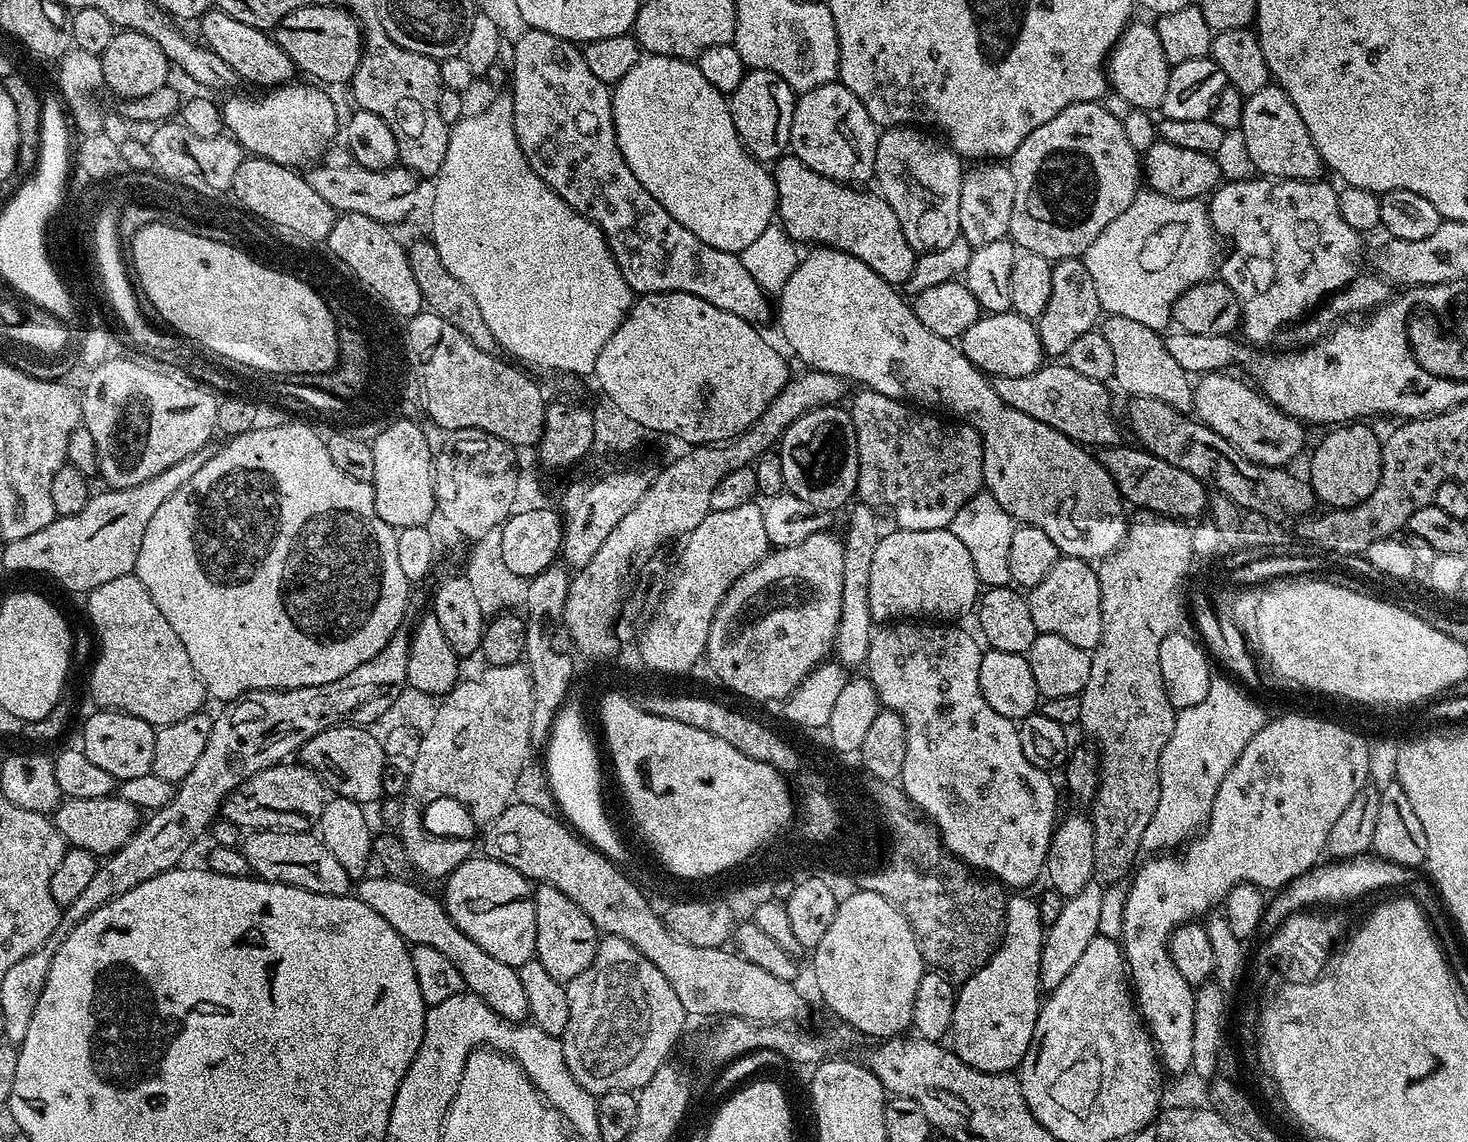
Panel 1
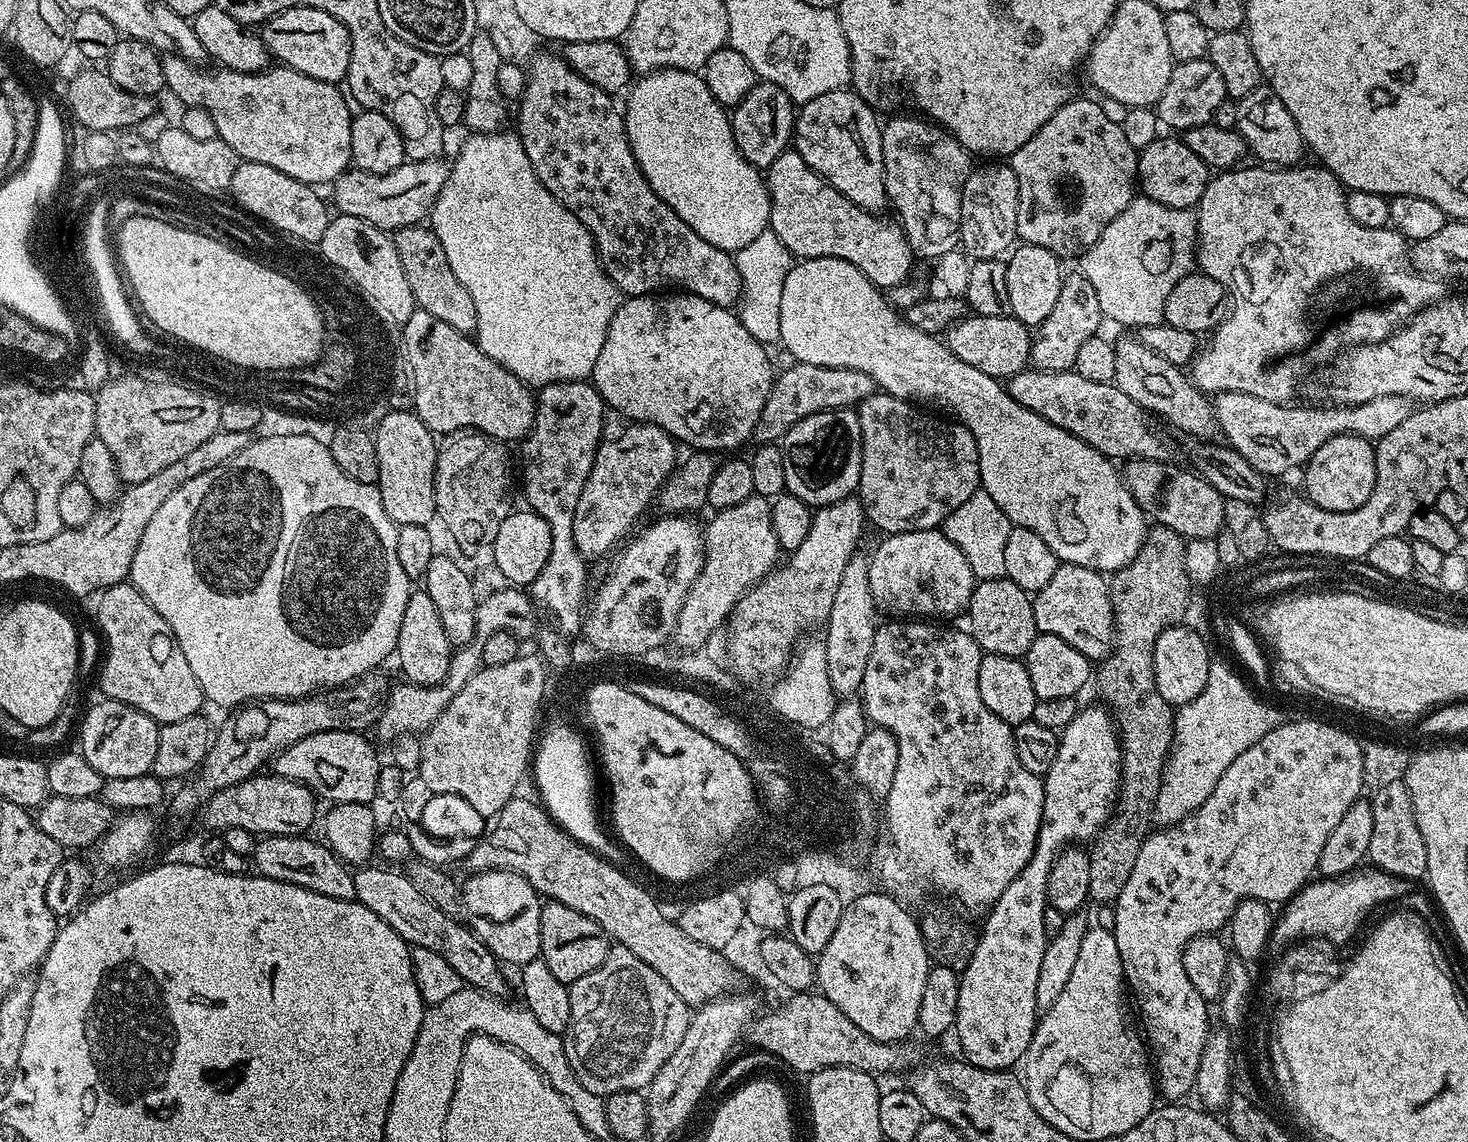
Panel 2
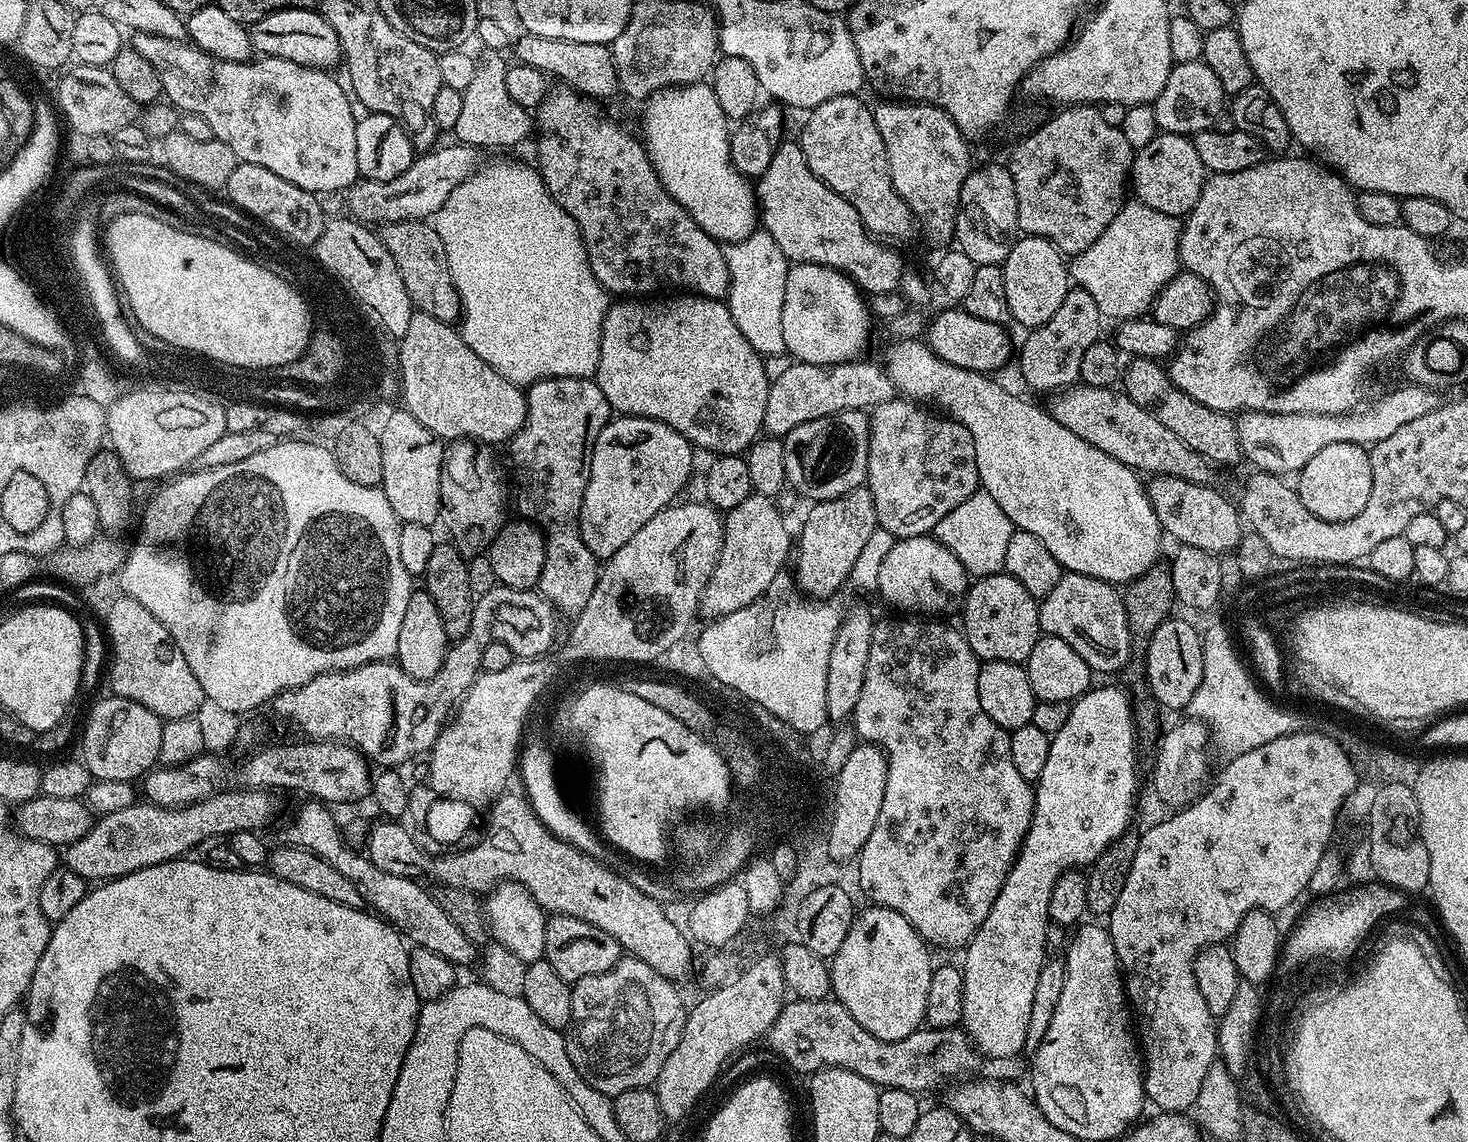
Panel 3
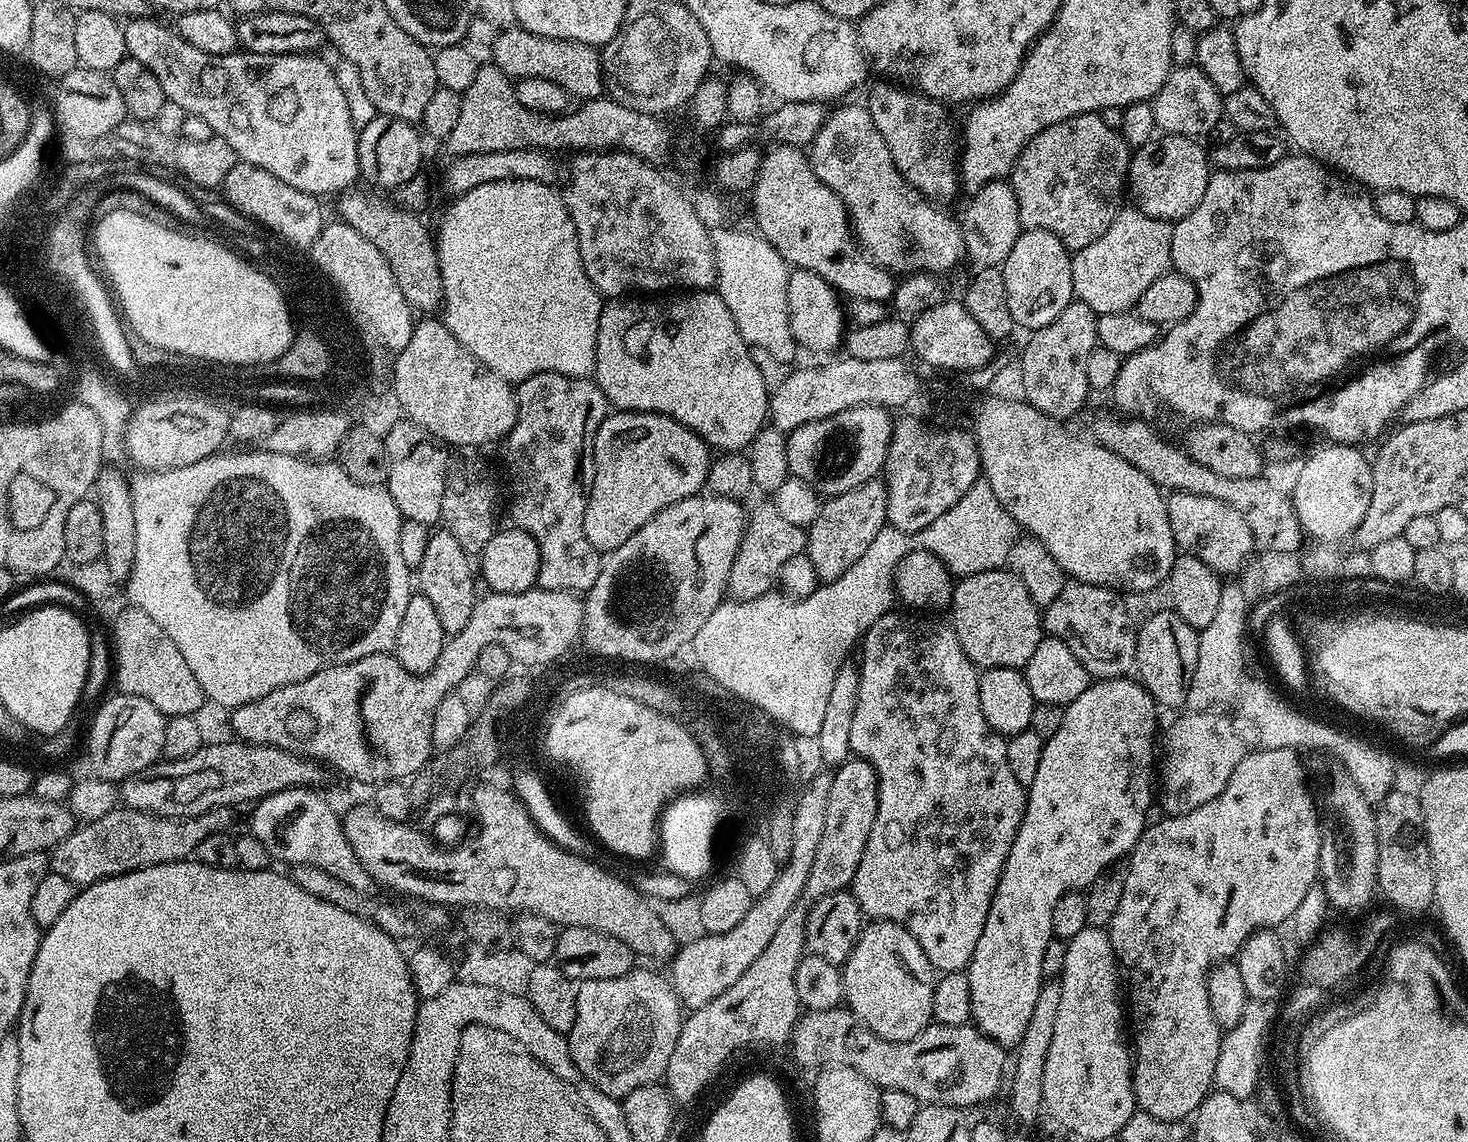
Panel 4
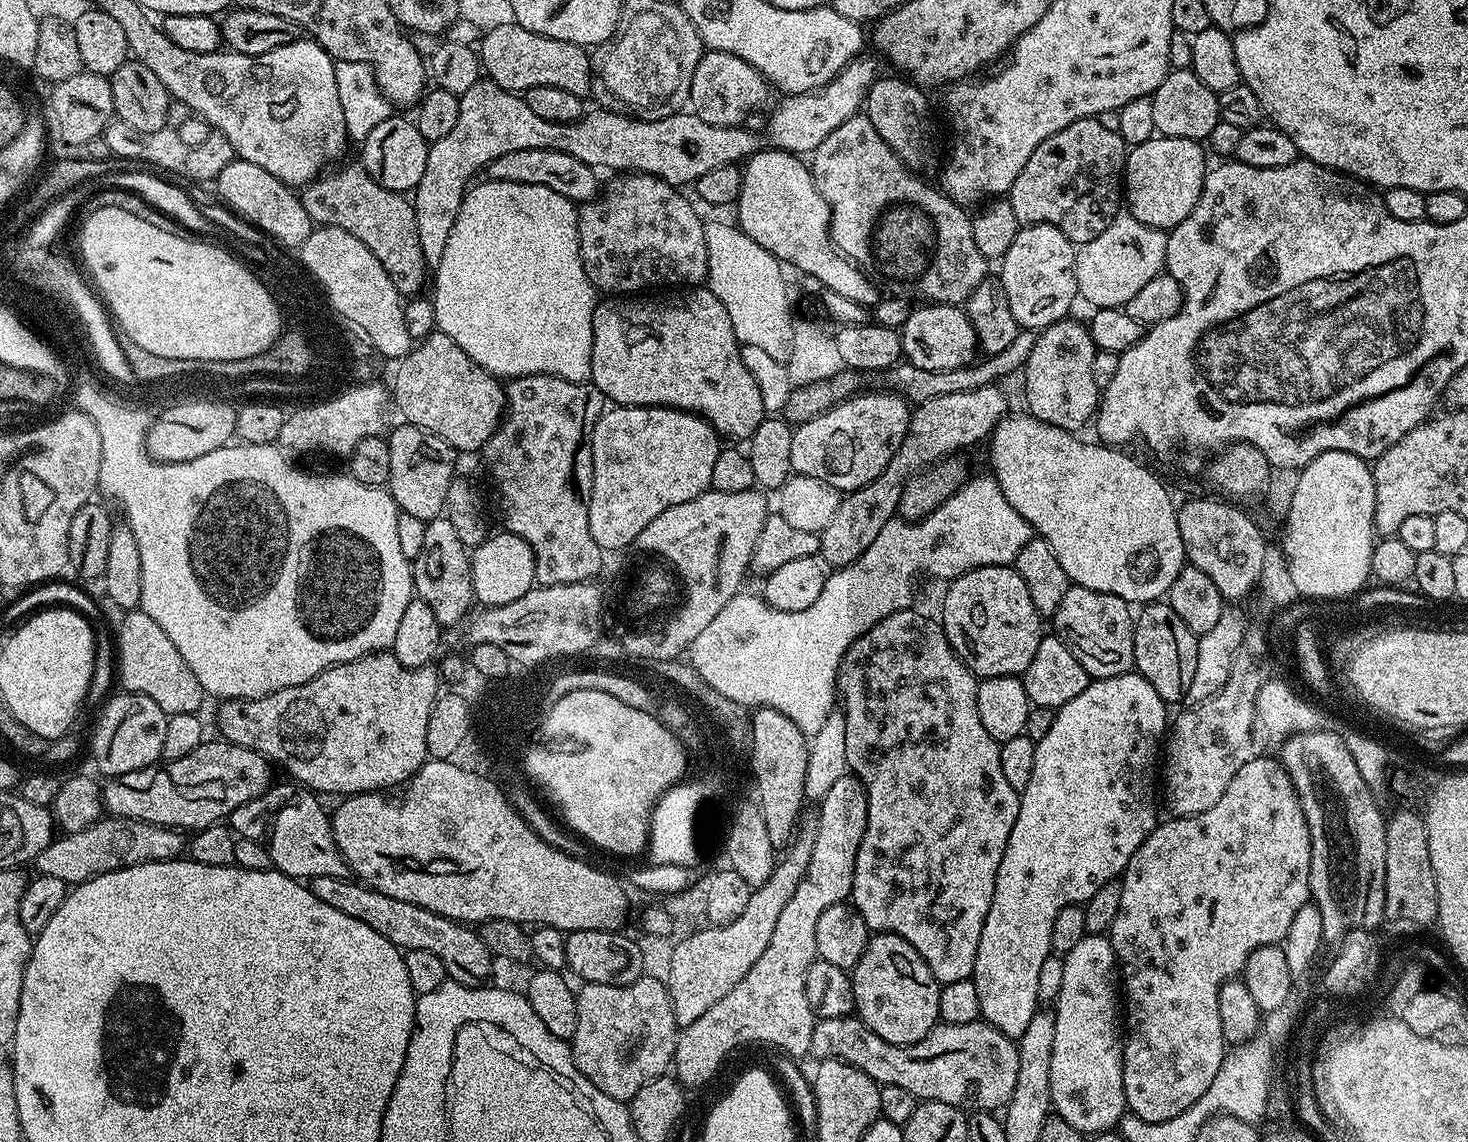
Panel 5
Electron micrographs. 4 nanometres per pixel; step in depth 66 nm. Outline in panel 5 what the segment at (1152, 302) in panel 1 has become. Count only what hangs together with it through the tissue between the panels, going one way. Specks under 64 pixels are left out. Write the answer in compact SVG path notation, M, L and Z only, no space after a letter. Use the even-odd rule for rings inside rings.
M1118 214L1090 242L1079 245L1076 254L1076 291L1092 303L1093 309L1124 308L1150 282L1150 278L1165 271L1166 242L1165 229L1151 228L1146 222L1138 222L1130 214Z

